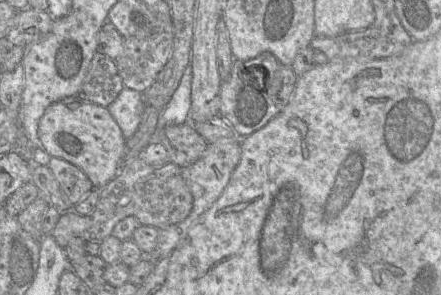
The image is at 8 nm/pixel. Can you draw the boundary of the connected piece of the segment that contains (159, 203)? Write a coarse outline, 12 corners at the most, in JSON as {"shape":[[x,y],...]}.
{"shape":[[138,155],[98,190],[90,214],[61,213],[50,233],[100,243],[119,221],[166,228],[193,196],[179,165]]}

